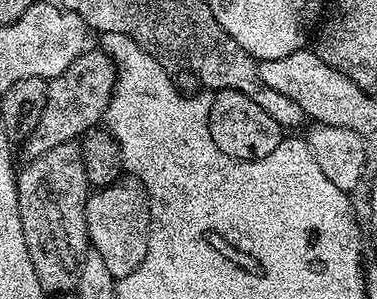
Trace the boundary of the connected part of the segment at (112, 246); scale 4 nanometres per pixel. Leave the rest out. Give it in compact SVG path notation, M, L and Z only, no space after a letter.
M122 175L108 186L95 188L86 199L86 236L116 279L132 275L144 263L150 238L150 199L144 183Z

